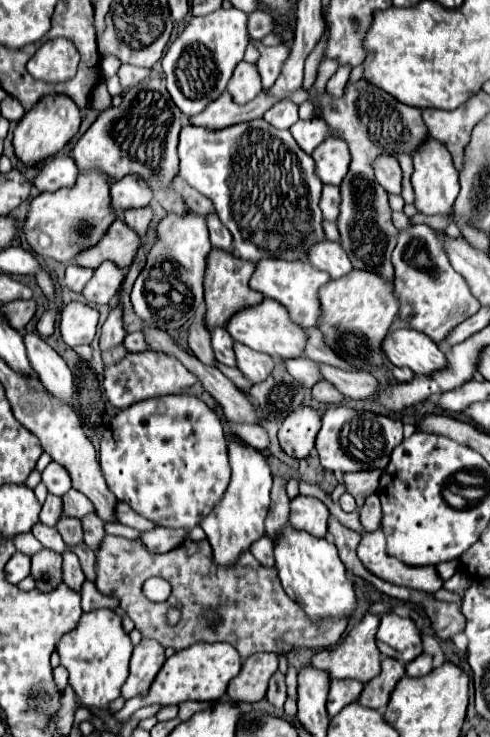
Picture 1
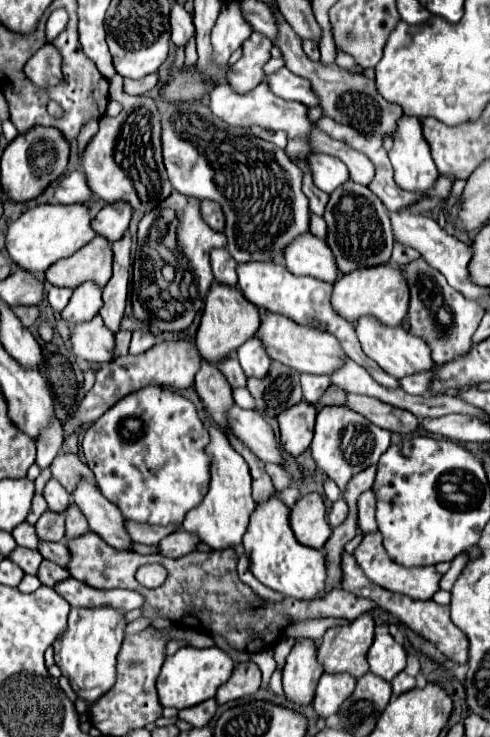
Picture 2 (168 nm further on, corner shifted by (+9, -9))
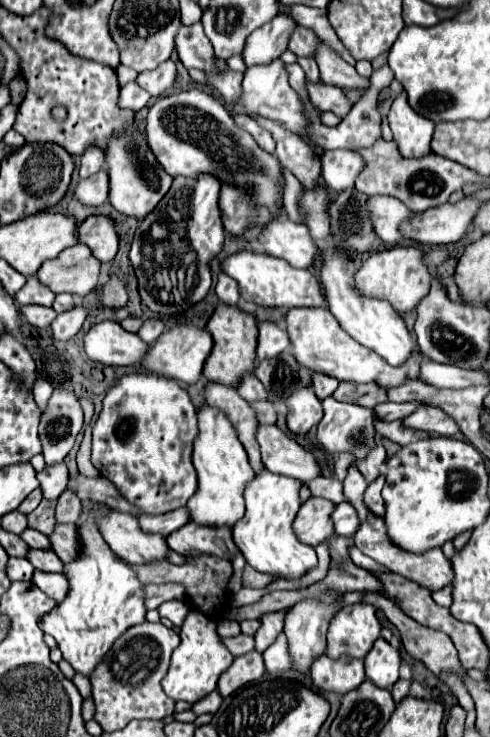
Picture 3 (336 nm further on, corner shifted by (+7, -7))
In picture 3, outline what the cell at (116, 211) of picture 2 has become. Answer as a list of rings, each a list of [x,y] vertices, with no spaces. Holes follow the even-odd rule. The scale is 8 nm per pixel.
[[[90,216],[82,224],[78,224],[76,240],[80,244],[86,244],[92,250],[94,258],[98,258],[102,264],[112,262],[118,250],[116,228],[104,216]]]

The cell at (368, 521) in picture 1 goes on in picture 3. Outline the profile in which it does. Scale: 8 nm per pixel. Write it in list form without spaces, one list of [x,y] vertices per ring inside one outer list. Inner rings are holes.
[[[380,474],[374,482],[370,482],[370,486],[368,486],[366,494],[364,494],[366,506],[368,506],[376,516],[384,516],[384,500],[382,500],[382,494],[380,494],[384,482],[386,482],[386,478],[384,478],[384,474]]]

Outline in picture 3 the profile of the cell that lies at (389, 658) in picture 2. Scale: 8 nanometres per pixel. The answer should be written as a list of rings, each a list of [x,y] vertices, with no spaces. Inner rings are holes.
[[[378,638],[364,658],[366,678],[374,682],[378,688],[390,688],[398,682],[398,668],[400,668],[400,654],[392,648],[384,638]]]

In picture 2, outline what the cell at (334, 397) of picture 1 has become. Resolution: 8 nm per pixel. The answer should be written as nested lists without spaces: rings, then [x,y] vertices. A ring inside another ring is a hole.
[[[330,384],[330,386],[326,388],[326,392],[322,394],[322,398],[320,398],[320,402],[322,402],[324,406],[340,406],[342,400],[346,400],[346,392],[344,392],[342,388],[334,386],[334,384]]]

